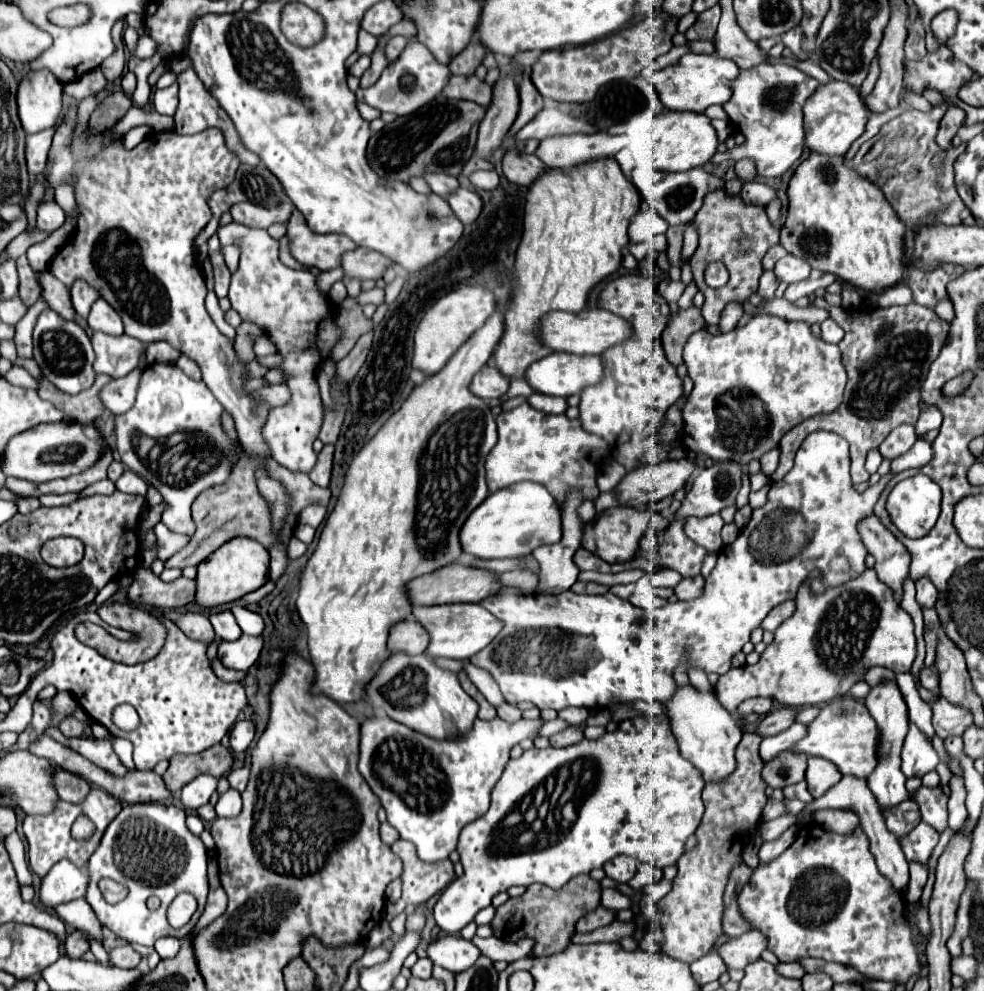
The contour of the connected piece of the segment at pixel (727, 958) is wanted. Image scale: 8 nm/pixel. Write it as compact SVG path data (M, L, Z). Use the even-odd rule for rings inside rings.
M752 929L724 943L718 949L718 953L728 965L728 969L744 969L748 963L754 963L760 959L760 953L766 949L766 945L768 945L766 935L760 933L758 929Z

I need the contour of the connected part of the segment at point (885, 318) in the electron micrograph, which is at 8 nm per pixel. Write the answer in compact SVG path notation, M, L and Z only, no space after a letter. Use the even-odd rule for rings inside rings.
M822 297L814 299L816 307L824 307L830 311L830 317L840 323L846 331L840 341L842 363L848 373L848 383L844 391L842 405L830 415L816 415L806 419L788 431L780 441L780 465L774 471L772 479L780 481L794 465L794 455L802 445L804 437L814 431L832 431L844 437L850 443L850 475L852 483L868 481L868 471L864 469L866 453L872 447L878 447L884 437L898 425L910 423L914 425L914 367L928 367L932 359L938 355L948 337L948 323L940 319L932 309L920 307L916 303L902 307L886 307L886 309L852 309L846 311L842 307L828 305ZM880 357L884 359L880 361ZM876 363L876 367L874 367Z

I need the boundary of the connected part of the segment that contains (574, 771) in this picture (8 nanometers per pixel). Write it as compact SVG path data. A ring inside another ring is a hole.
M660 715L660 717L632 717L632 719L624 719L618 727L618 731L614 733L606 733L602 735L600 739L596 741L590 741L590 739L584 739L582 743L576 743L576 745L570 745L570 747L564 747L564 749L556 749L556 747L546 747L546 749L528 749L524 751L518 759L510 759L502 777L498 779L496 787L492 789L490 793L490 809L476 821L468 823L462 833L460 833L460 841L458 841L458 853L460 853L460 861L464 865L464 877L460 879L454 879L442 893L442 897L438 899L436 907L434 907L434 919L438 921L438 927L444 931L444 933L460 933L462 927L466 927L474 915L488 907L492 903L492 897L500 891L506 891L508 887L512 885L532 885L532 883L542 883L542 885L548 885L552 889L560 889L562 885L566 885L572 877L576 875L582 875L582 873L590 873L592 869L596 867L602 867L608 859L612 859L614 855L630 855L634 859L640 859L640 861L648 861L660 869L664 869L666 865L672 865L680 859L680 855L684 853L684 841L698 829L700 825L700 819L702 819L702 813L704 813L704 803L700 799L700 793L702 793L702 787L704 787L704 781L700 779L700 771L696 771L696 767L692 767L692 763L688 763L678 747L676 747L676 737L672 735L672 729L670 729L670 723L668 723L668 717L666 715ZM514 815L522 815L522 821L518 823Z

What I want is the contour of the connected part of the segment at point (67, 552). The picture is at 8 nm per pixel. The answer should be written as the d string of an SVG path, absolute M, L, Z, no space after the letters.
M56 537L42 545L40 555L52 567L68 567L80 563L84 557L84 547L74 537Z

